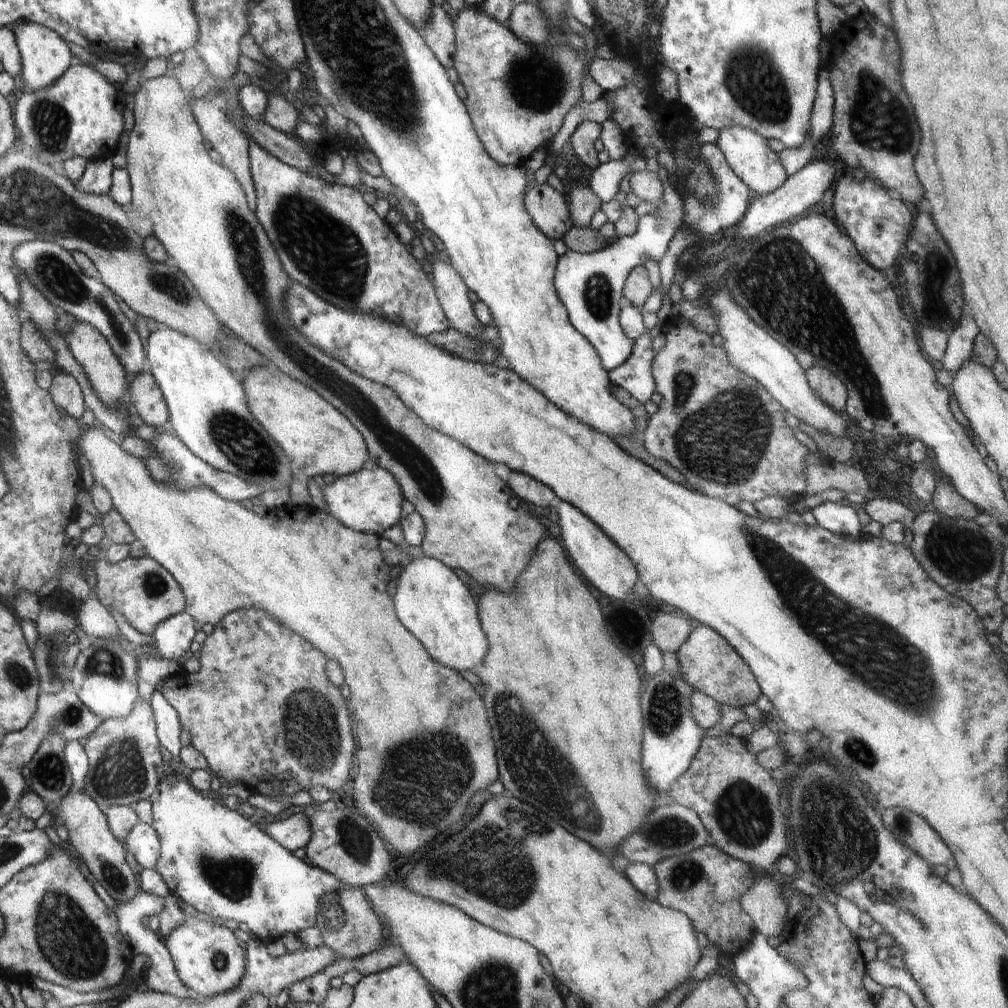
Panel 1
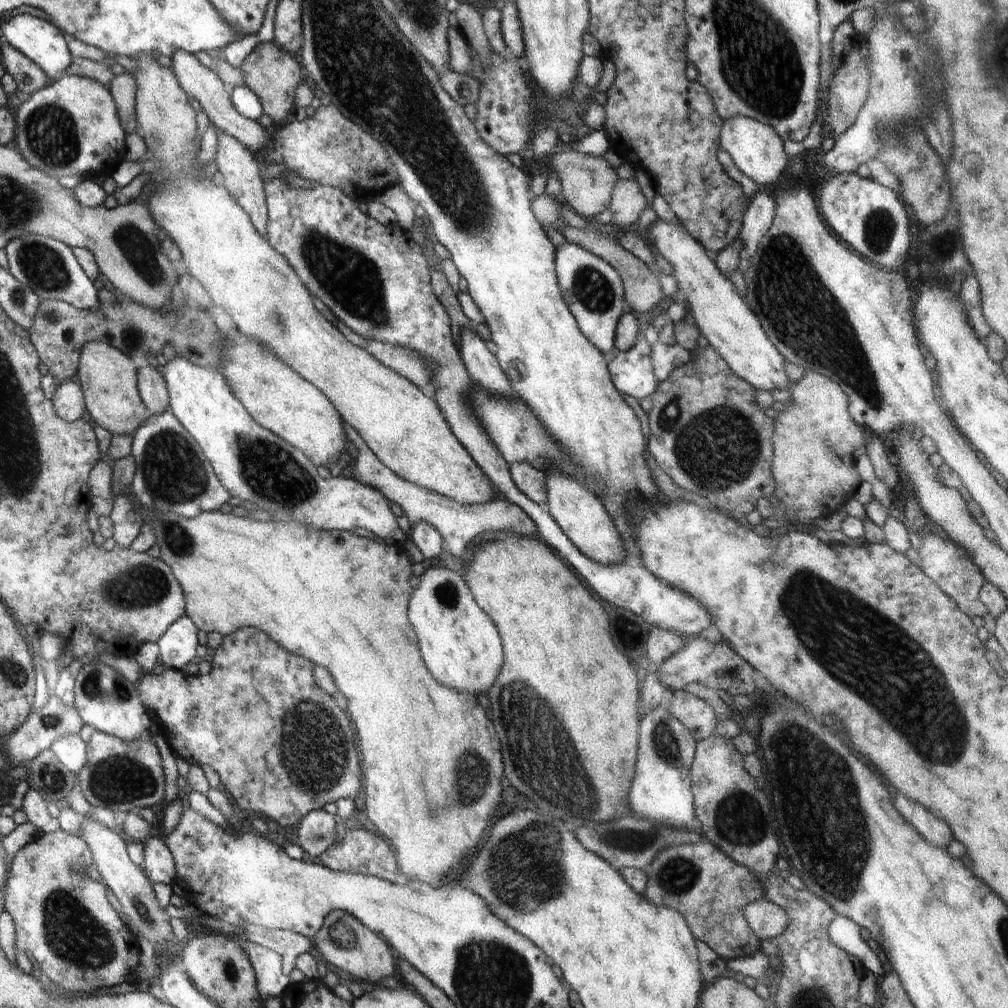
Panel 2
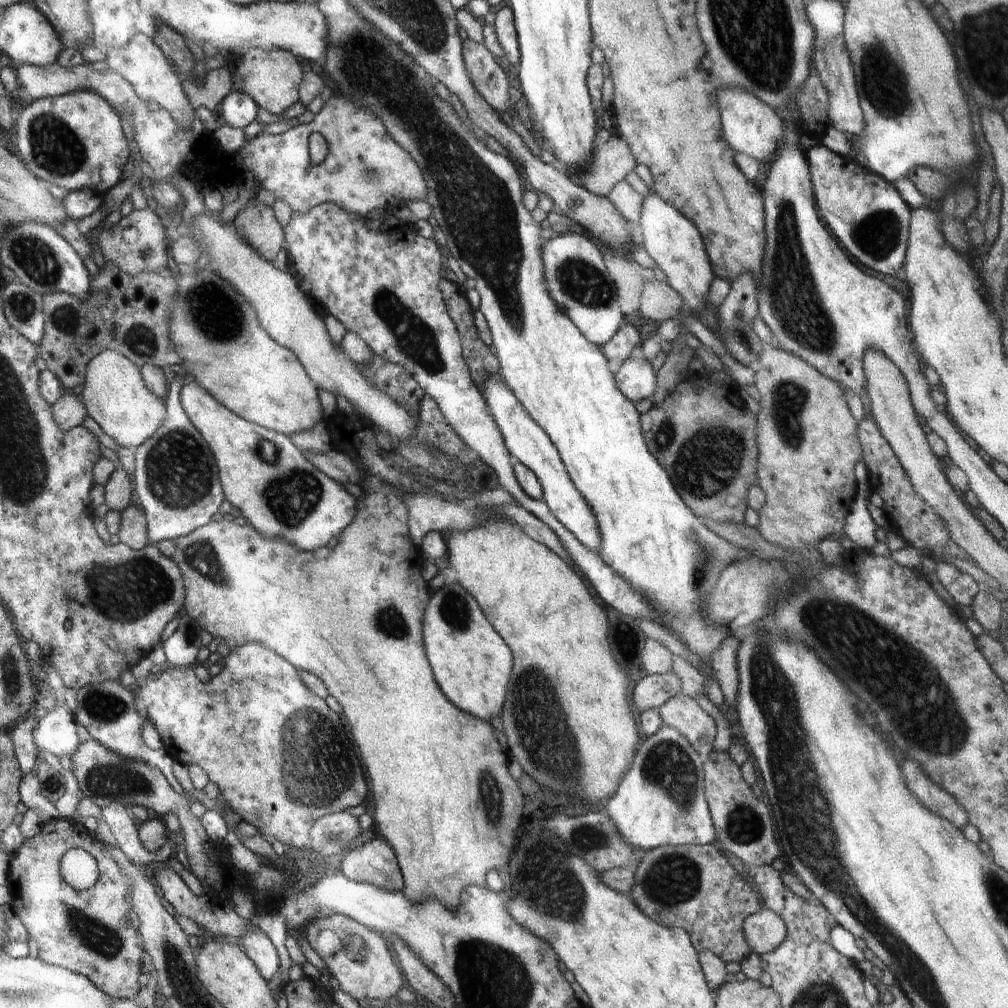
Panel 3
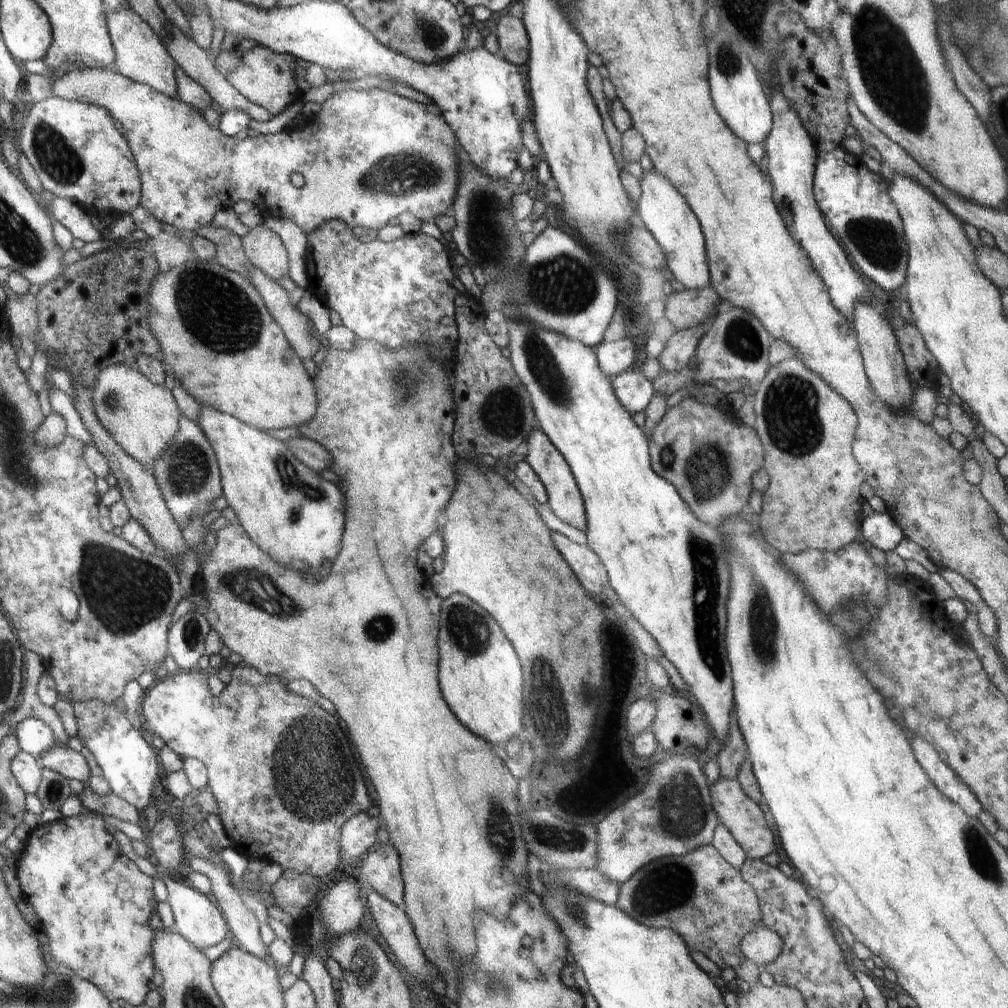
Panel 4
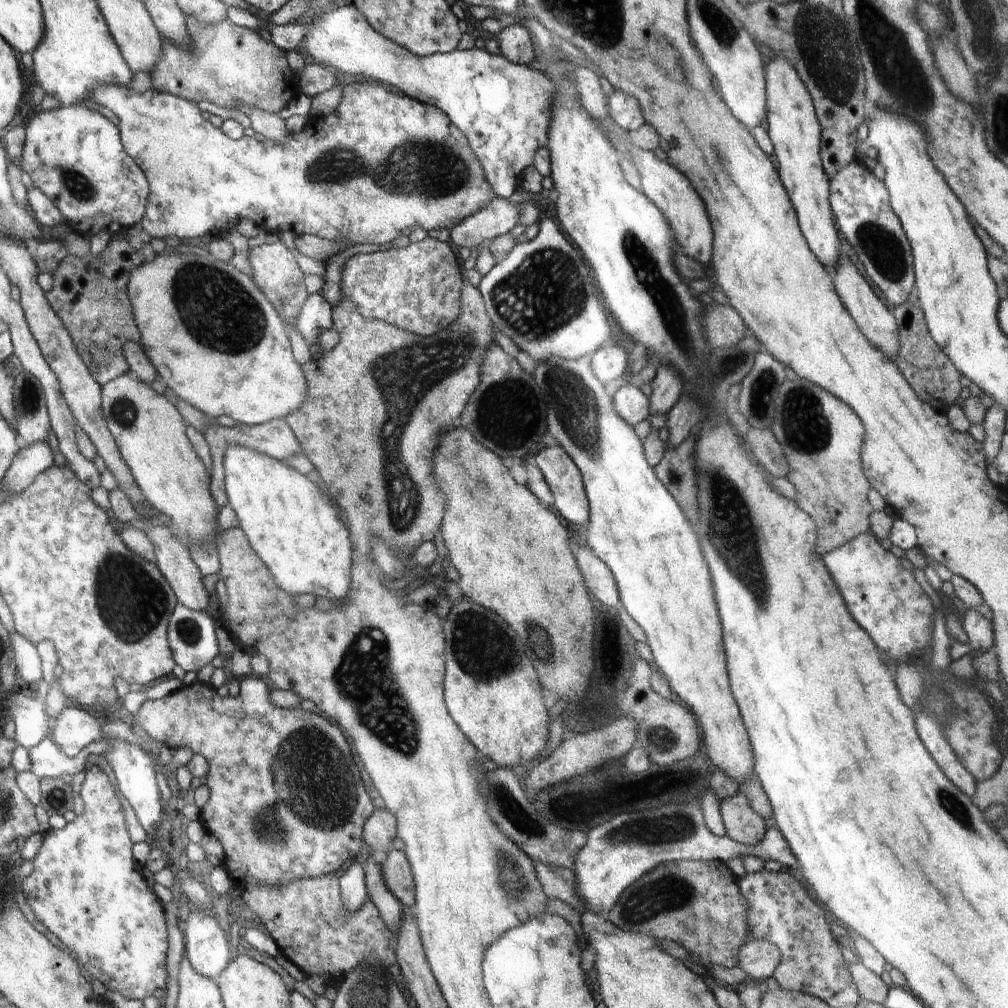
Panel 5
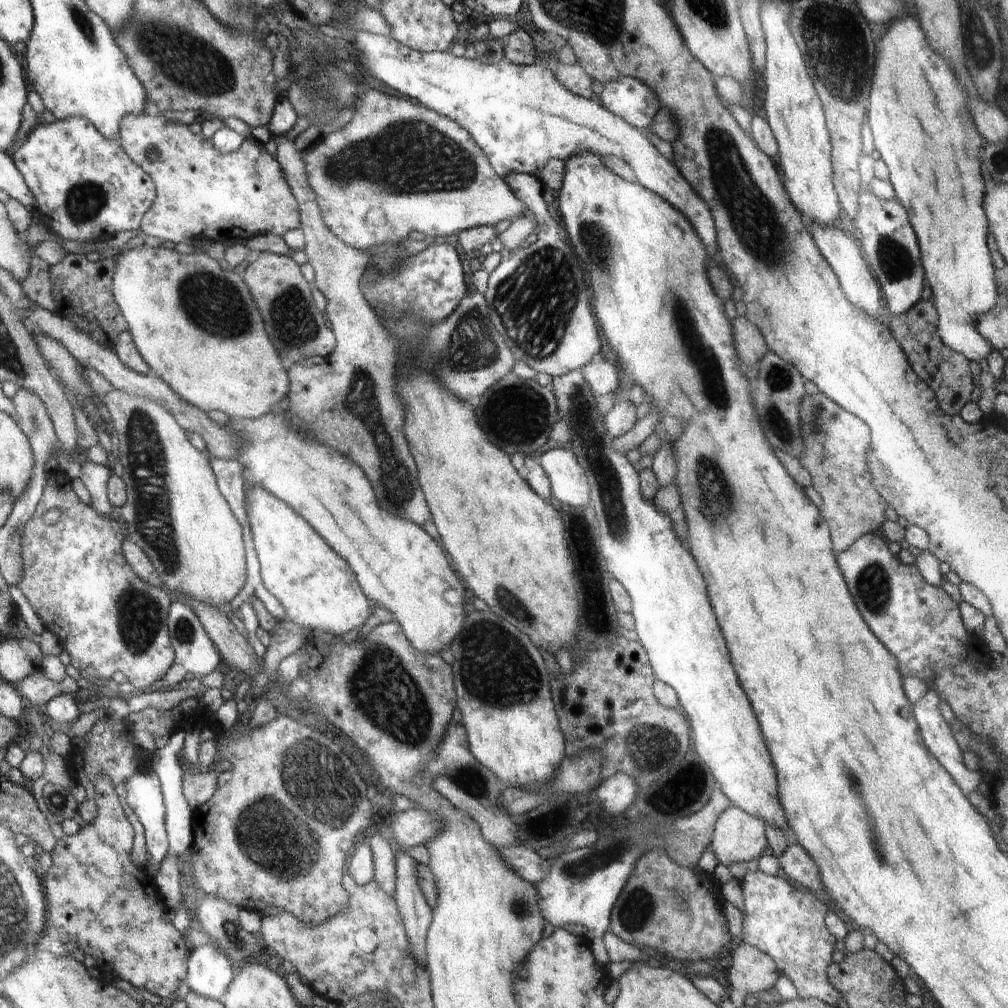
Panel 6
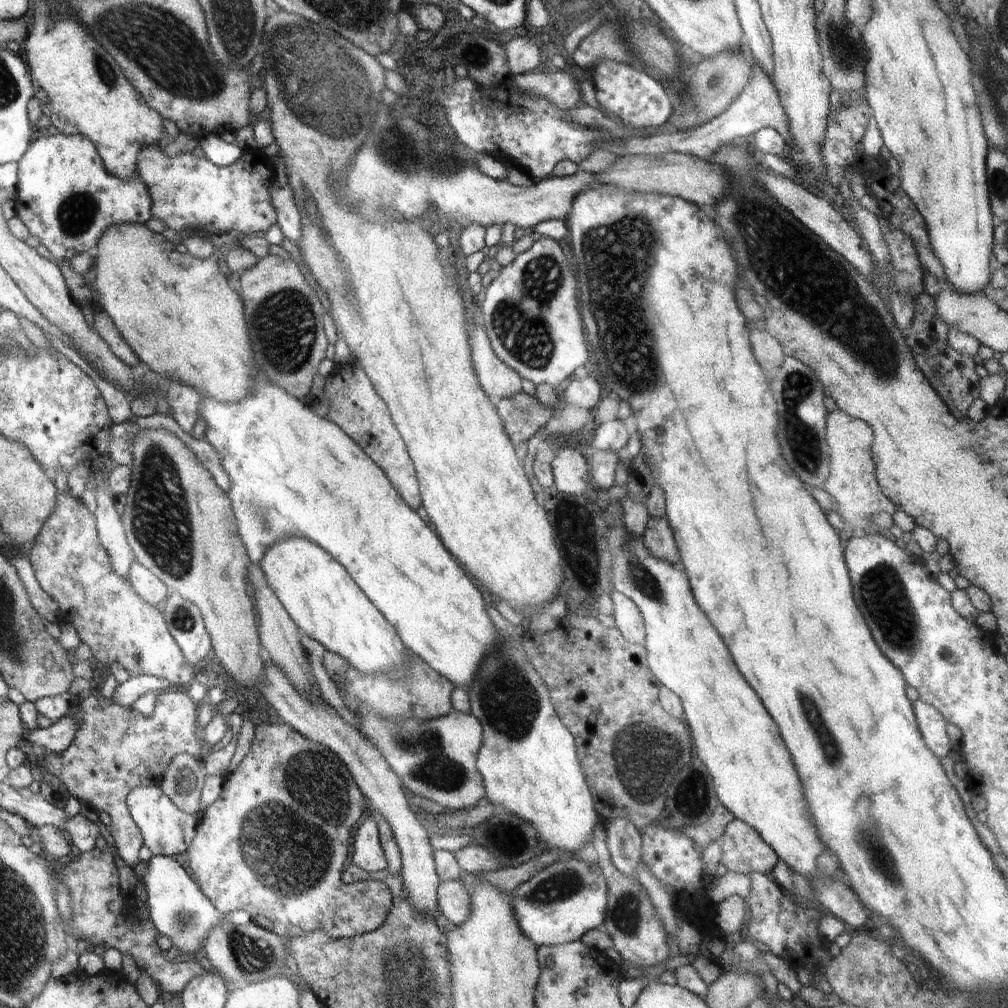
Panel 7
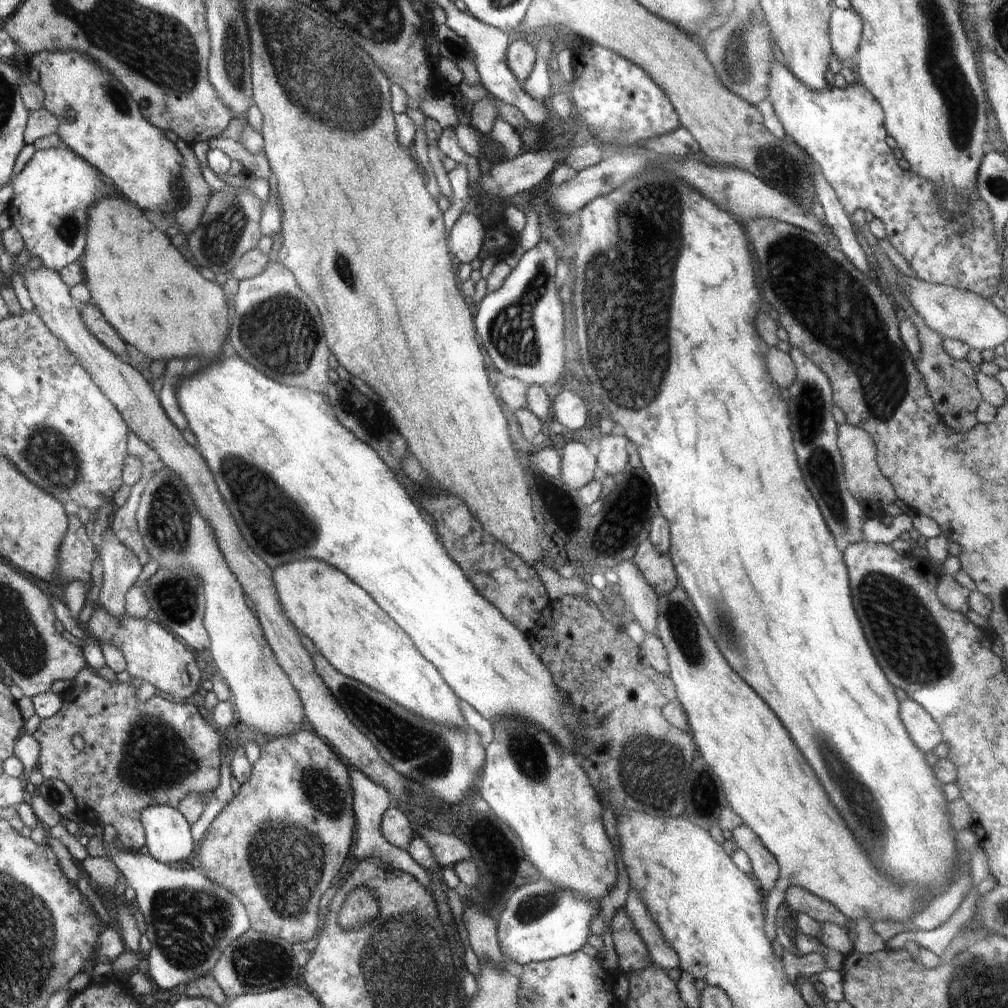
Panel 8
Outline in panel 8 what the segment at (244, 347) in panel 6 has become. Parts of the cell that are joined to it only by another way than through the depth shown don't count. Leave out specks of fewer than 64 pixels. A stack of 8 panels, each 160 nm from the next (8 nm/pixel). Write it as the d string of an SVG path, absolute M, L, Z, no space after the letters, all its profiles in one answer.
M104 195L103 199L98 199L94 204L90 214L92 214L92 224L87 224L87 250L84 251L84 260L80 261L84 274L84 282L87 284L91 294L91 303L98 307L98 310L104 315L104 318L116 329L116 332L124 338L126 344L131 344L135 349L143 352L150 360L160 360L160 358L180 358L180 356L192 356L194 352L202 354L204 358L214 360L220 352L222 346L226 342L226 332L228 332L228 306L222 294L222 286L212 280L206 280L168 240L166 234L162 234L160 230L156 230L150 220L138 210L132 208L130 204L124 202L124 196L115 197L114 195Z

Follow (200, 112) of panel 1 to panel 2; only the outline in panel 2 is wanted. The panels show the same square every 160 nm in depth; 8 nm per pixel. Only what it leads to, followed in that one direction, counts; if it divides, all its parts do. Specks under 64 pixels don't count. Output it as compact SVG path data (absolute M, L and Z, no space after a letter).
M220 130L216 131L217 152L215 157L216 168L221 172L224 180L224 186L251 217L252 225L260 236L267 237L266 222L268 222L268 212L266 210L266 194L264 194L264 185L261 178L263 164L258 156L246 149L235 137L228 136Z

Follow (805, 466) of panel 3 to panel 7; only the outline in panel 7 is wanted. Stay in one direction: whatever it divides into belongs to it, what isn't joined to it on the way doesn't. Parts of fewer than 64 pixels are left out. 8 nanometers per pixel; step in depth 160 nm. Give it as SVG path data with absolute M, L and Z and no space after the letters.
M838 409L828 416L826 438L828 438L828 446L830 446L830 476L828 476L826 492L832 494L836 498L836 502L840 504L840 516L846 520L846 534L848 534L848 536L840 536L840 538L842 538L842 542L847 543L847 540L854 534L864 533L870 525L870 520L868 520L870 514L883 510L893 515L896 512L896 505L882 494L882 490L876 482L874 462L872 462L872 454L870 454L872 430L866 422L862 422L858 418L854 420Z

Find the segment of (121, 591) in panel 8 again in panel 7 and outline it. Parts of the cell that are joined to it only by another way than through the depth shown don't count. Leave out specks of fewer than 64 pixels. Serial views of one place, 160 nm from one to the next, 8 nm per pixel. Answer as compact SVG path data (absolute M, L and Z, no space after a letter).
M105 473L94 475L91 488L97 500L96 515L97 533L100 534L102 546L108 553L114 572L127 578L130 567L135 561L132 549L128 544L121 516L114 509L114 497L104 493L97 487Z

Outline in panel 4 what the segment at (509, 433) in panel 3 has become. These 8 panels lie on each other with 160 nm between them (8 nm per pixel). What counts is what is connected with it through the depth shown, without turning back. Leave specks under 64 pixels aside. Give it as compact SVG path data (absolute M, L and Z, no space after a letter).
M541 430L533 431L528 441L530 442L530 450L526 460L530 462L530 466L538 474L538 478L546 489L547 505L552 510L552 514L578 530L586 530L587 516L584 501L566 459Z

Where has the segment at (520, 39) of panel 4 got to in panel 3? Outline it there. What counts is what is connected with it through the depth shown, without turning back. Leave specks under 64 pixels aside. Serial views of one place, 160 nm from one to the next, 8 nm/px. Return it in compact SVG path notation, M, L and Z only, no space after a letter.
M505 2L495 11L494 28L498 42L505 52L504 62L515 69L520 62L520 48L518 48L518 36L516 36L516 28L514 28L512 8L508 6L508 2Z

